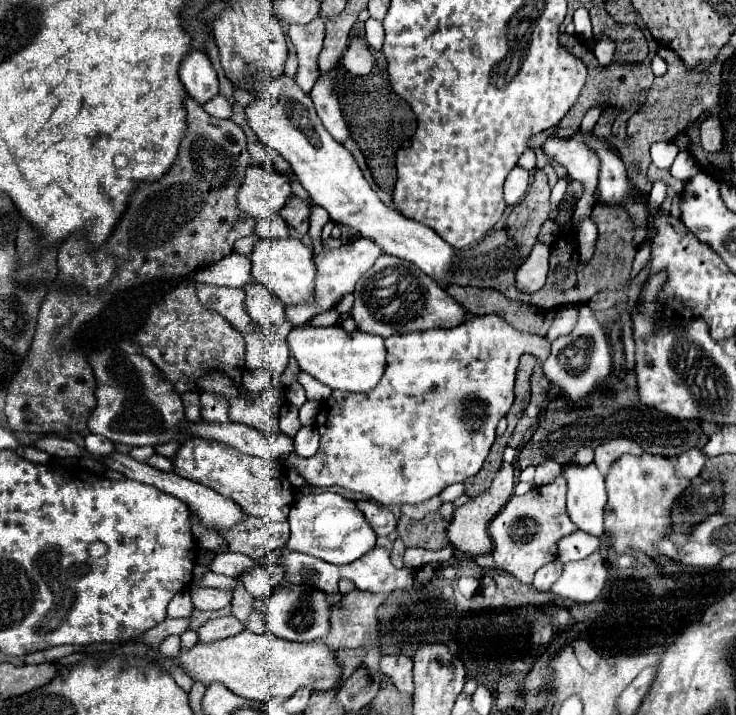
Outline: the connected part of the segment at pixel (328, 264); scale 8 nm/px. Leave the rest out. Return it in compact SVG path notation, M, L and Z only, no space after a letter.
M360 237L356 241L352 241L350 245L342 245L338 249L322 249L320 253L312 255L312 261L316 265L316 283L314 283L314 295L308 301L302 301L300 305L286 305L286 317L292 325L302 325L306 321L310 321L314 315L330 311L344 295L354 291L356 281L366 273L368 267L374 265L376 257L380 255L380 249L376 249L376 245L372 245L372 241Z

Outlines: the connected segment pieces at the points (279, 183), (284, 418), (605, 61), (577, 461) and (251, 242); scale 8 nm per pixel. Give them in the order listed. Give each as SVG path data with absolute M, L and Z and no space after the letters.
M252 165L248 167L236 195L236 205L250 217L264 219L278 213L290 195L290 183L284 175L276 175L262 165Z
M284 403L284 407L280 409L280 429L284 433L298 433L300 423L298 423L298 407L292 403Z
M596 41L594 43L594 55L602 67L608 67L614 59L616 44L613 41Z
M582 447L568 463L574 463L574 465L580 465L580 467L586 467L594 461L594 451L590 447Z
M251 235L237 240L234 243L234 251L244 255L250 255L254 249L254 245L259 241L257 235Z

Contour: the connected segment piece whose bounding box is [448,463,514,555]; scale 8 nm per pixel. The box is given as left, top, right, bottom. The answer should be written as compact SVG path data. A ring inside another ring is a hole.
M504 463L498 473L494 475L494 481L490 485L490 489L486 489L484 493L472 497L468 503L456 507L454 517L448 525L448 539L454 543L456 549L468 553L468 555L486 555L492 551L492 541L488 537L488 521L492 517L496 517L496 513L506 505L506 501L512 497L514 491L514 467L510 463Z

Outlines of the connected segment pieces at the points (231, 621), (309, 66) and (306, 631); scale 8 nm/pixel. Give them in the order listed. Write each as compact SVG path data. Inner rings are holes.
M228 615L228 617L222 617L222 619L206 621L196 633L198 633L198 641L212 643L212 641L218 641L218 639L238 635L242 629L244 629L244 625L236 617Z
M316 17L306 25L290 25L290 39L298 53L298 71L294 79L310 93L318 81L318 53L322 51L324 41L324 21Z
M294 585L276 587L272 591L272 597L266 601L254 601L254 609L268 613L268 631L274 633L280 639L286 641L318 641L328 635L330 623L330 605L326 601L326 595L316 589L294 589Z

